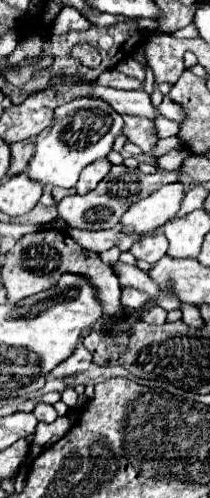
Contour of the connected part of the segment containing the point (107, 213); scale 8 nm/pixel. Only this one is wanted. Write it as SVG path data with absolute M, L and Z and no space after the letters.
M112 167L112 171L98 183L98 187L86 195L70 195L64 197L56 207L58 207L58 215L68 223L68 227L76 227L76 229L112 229L118 225L122 213L128 211L128 207L132 203L138 203L140 199L148 197L150 193L154 193L156 189L160 189L164 183L172 183L178 181L178 177L174 173L156 173L156 175L146 175L142 171L132 171L126 167Z

